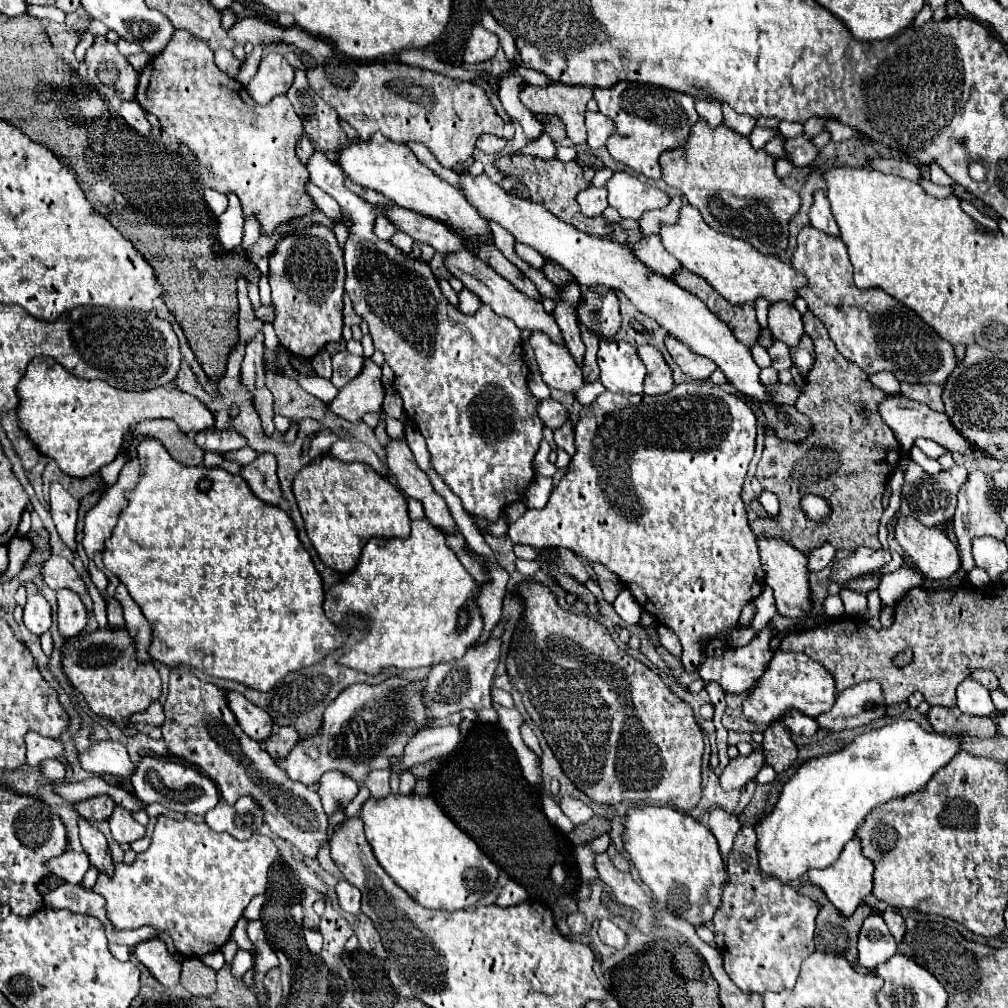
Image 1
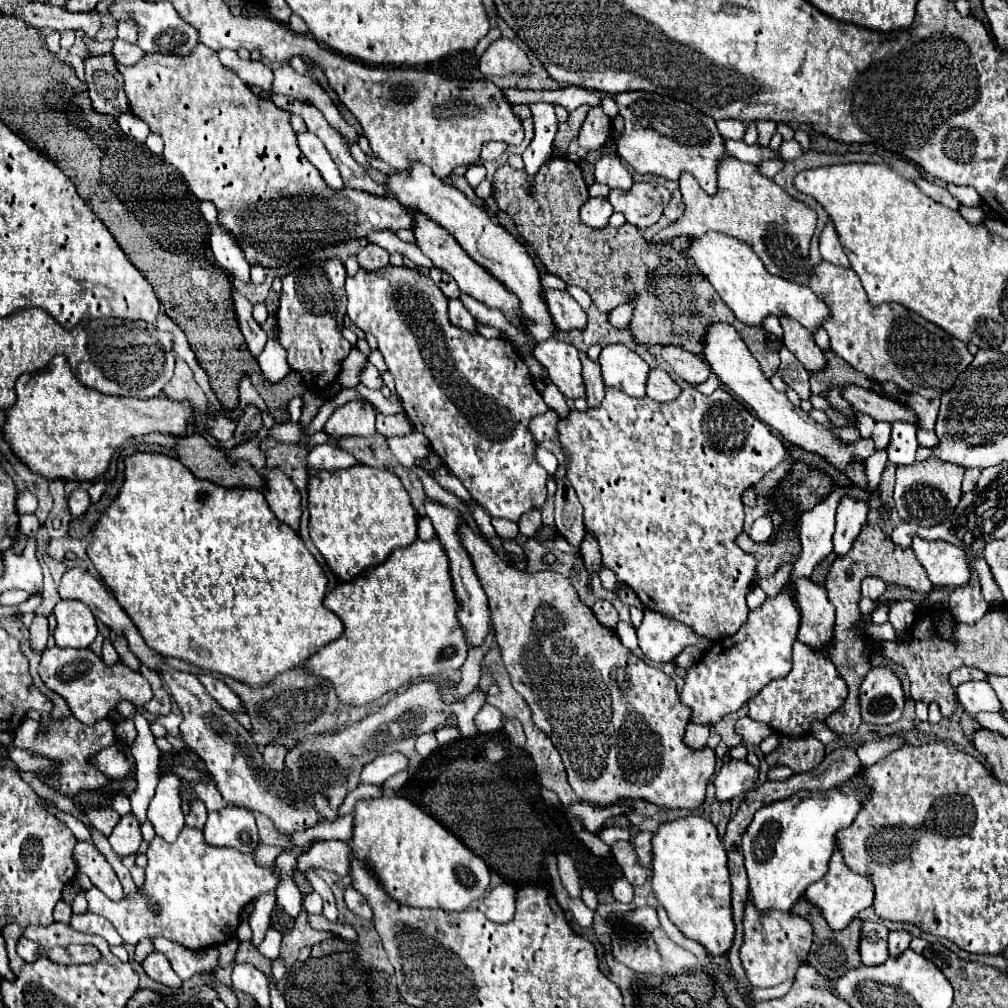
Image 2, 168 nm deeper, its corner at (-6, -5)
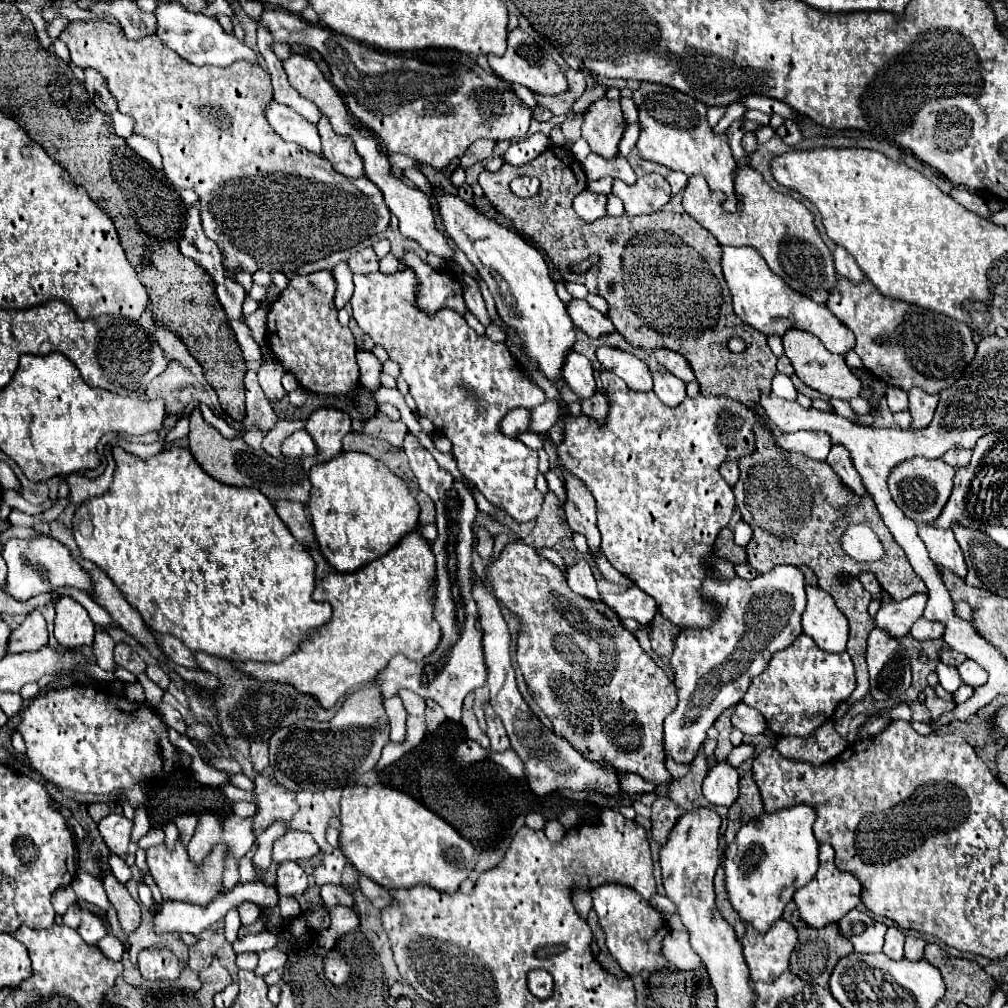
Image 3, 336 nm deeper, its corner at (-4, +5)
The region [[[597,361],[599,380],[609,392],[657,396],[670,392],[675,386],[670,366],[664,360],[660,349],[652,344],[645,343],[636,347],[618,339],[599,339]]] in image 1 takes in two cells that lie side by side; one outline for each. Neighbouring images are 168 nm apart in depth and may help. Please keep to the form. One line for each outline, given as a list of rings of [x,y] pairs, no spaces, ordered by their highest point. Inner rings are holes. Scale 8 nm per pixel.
[[[599,339],[597,361],[599,380],[609,392],[643,394],[647,371],[636,346],[618,339]]]
[[[642,344],[637,347],[638,357],[646,365],[646,377],[643,383],[643,393],[657,396],[672,390],[674,384],[673,373],[664,360],[660,349],[652,344]]]

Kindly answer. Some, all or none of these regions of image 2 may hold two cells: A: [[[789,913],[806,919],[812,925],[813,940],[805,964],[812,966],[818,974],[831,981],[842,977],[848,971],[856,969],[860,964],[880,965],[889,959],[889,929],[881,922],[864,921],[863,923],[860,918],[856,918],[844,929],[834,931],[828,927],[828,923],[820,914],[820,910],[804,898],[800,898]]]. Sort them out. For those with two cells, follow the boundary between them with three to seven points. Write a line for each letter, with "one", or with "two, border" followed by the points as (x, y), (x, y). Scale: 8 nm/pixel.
A: two, border (863, 923), (858, 935), (858, 951), (861, 963)

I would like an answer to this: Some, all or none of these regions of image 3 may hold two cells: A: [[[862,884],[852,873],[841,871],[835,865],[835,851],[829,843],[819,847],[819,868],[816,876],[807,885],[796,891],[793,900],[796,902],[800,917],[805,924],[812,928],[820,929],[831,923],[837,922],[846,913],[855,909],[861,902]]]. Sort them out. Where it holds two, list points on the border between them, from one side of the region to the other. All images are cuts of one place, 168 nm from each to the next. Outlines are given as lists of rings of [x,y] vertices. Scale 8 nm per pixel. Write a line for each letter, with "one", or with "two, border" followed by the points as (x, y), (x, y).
A: one

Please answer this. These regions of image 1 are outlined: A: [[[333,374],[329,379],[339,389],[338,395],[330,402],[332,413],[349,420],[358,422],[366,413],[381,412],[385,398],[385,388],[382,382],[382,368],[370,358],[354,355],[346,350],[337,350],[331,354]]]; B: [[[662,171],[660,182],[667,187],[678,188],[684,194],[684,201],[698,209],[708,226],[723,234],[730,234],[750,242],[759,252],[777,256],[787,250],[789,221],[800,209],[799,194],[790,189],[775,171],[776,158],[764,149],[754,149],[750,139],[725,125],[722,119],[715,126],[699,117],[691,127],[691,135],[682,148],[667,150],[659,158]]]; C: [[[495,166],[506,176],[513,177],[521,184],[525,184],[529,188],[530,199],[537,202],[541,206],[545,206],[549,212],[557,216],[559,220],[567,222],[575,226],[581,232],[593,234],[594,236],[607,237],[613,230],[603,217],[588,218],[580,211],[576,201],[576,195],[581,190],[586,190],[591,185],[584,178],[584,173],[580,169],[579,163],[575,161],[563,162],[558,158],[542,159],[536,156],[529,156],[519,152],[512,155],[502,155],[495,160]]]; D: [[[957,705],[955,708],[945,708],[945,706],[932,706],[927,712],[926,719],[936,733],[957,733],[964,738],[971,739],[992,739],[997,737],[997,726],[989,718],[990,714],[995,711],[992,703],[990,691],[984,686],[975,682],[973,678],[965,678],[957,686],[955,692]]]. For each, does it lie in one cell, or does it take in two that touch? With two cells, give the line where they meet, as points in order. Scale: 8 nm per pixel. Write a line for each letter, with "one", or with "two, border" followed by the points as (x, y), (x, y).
A: two, border (365, 358), (361, 370), (339, 389)
B: one
C: one
D: two, border (956, 706), (966, 713), (988, 717)

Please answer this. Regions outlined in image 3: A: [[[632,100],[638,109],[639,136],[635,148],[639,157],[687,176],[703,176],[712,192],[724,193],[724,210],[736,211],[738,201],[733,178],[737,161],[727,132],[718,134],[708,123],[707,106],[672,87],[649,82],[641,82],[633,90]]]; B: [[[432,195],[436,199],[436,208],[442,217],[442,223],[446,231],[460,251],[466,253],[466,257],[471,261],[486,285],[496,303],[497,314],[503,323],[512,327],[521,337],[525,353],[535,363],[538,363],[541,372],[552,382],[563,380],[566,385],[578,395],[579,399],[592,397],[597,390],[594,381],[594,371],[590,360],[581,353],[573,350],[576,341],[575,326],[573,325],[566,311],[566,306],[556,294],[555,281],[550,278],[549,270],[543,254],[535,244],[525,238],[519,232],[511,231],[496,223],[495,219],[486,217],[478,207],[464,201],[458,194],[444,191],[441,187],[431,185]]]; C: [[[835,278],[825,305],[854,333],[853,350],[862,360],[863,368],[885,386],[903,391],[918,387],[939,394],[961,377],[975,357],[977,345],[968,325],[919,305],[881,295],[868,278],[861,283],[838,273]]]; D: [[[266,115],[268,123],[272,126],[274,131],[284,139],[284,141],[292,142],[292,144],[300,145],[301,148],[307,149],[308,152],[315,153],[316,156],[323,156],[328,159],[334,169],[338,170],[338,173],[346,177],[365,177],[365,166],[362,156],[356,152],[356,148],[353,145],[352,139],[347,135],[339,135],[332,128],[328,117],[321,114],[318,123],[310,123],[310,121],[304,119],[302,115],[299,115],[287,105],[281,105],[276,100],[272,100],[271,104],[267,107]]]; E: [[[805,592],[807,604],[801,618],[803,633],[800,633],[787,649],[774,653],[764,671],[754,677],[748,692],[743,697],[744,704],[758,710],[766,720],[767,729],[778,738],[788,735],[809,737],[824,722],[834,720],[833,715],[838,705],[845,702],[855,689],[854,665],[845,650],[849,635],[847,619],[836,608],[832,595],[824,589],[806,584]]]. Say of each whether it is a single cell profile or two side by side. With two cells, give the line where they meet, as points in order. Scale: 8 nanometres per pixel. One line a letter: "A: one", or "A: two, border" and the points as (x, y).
A: one
B: two, border (572, 350), (563, 358), (560, 368), (560, 376), (562, 378)
C: one
D: two, border (317, 124), (321, 140), (323, 155)
E: two, border (803, 632), (821, 648), (829, 652), (844, 650)

